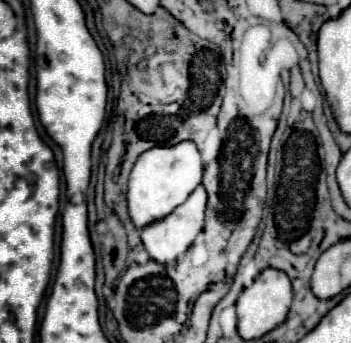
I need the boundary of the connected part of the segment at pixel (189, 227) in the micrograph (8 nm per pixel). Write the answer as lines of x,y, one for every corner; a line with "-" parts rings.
197,186
191,196
179,206
175,208
167,218
149,224
147,228
141,230
141,242
145,246
145,250
149,252
149,258
159,262
159,264
167,264
173,262
177,256
181,256
195,240
195,236
201,232
203,228
203,214
205,214
205,204
207,204
207,192
203,186

